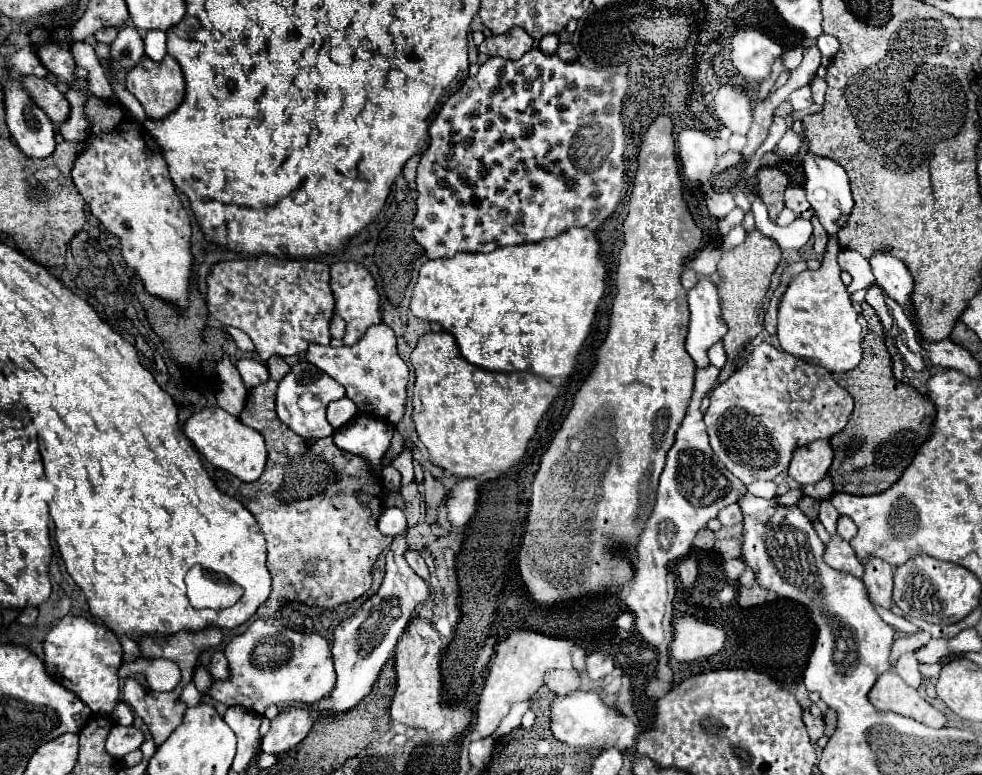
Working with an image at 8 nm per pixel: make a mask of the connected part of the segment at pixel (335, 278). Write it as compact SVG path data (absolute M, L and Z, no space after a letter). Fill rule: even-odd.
M338 261L330 265L330 277L332 277L330 287L336 297L336 313L348 325L344 343L354 345L358 343L358 339L362 339L362 335L366 333L370 325L378 325L382 321L380 319L380 295L376 289L376 281L362 263L354 263L354 261Z

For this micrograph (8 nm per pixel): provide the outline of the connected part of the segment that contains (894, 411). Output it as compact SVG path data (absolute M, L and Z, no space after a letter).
M862 303L862 309L864 319L868 321L868 333L862 341L864 357L856 369L832 375L838 385L842 385L854 397L856 405L848 425L830 439L834 463L828 475L834 481L836 491L850 495L878 495L890 489L902 477L904 469L910 465L910 459L914 459L916 449L930 439L936 407L928 395L892 377L884 327L868 303Z

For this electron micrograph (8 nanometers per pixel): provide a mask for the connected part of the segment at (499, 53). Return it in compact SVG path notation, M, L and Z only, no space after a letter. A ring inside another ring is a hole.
M510 29L502 35L490 35L480 45L478 51L490 57L504 57L504 59L520 59L526 51L530 51L534 45L534 39L524 29Z

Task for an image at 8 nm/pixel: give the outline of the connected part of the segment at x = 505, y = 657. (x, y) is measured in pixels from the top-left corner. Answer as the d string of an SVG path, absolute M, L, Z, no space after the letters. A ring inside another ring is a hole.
M512 631L508 639L496 647L496 653L490 661L490 673L478 701L476 719L470 727L472 741L492 735L514 703L532 697L542 687L542 677L548 669L572 669L572 649L574 641L570 639L548 637L534 631Z

